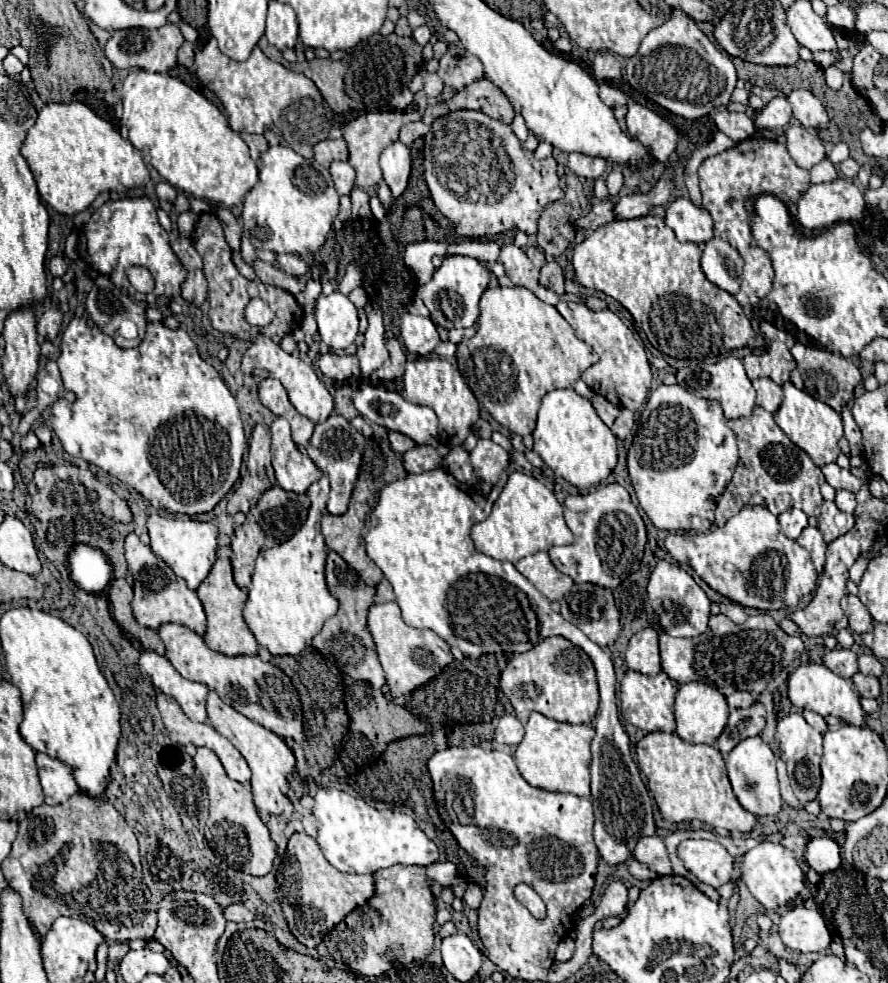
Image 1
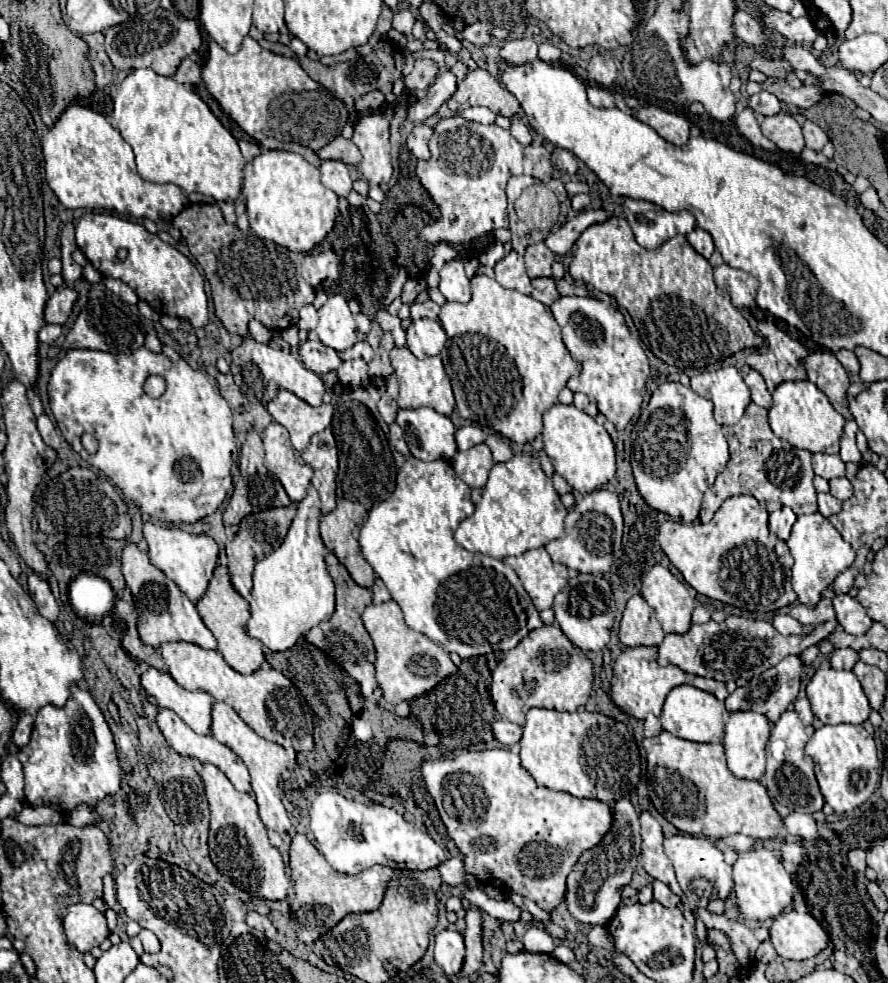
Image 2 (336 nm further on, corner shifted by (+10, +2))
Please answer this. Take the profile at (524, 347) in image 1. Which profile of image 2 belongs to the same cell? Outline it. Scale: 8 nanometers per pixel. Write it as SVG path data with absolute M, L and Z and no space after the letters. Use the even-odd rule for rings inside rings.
M477 274L471 278L471 300L467 304L445 302L441 306L439 322L447 332L447 346L441 352L441 360L451 378L461 418L491 428L515 444L533 442L543 430L543 412L557 404L557 396L567 386L567 380L581 372L579 362L571 358L561 340L561 328L551 316L549 306L533 296L507 290L493 278Z

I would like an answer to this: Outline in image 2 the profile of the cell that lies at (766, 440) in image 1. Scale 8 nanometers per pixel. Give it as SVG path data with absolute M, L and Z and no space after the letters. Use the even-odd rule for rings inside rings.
M749 404L739 424L723 426L723 432L729 442L731 456L729 456L727 468L715 478L715 484L705 492L701 514L699 514L701 522L709 522L717 512L717 508L727 498L737 494L751 494L767 508L773 506L775 502L781 502L783 506L789 506L795 514L817 512L811 452L779 440L767 422L765 408L759 408L757 404Z

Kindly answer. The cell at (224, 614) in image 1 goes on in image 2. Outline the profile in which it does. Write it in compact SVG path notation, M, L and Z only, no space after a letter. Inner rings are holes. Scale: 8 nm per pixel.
M225 566L215 568L215 574L211 578L207 592L197 602L197 610L199 610L199 616L203 618L203 622L207 624L207 628L211 628L213 636L217 638L219 652L223 654L225 662L233 670L237 670L241 674L253 674L255 670L259 670L259 666L265 662L263 644L255 638L249 638L249 634L245 630L247 620L249 620L249 602L233 588L233 584L229 580L229 572Z

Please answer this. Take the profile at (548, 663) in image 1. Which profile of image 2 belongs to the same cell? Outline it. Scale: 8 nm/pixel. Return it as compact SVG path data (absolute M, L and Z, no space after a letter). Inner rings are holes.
M559 624L551 626L541 626L537 630L531 630L507 656L497 664L497 668L492 671L491 698L497 712L523 726L525 724L525 714L529 708L555 708L559 712L575 712L579 706L585 706L589 696L591 696L591 686L593 686L593 662L585 656L583 650L579 650L575 644L567 640Z

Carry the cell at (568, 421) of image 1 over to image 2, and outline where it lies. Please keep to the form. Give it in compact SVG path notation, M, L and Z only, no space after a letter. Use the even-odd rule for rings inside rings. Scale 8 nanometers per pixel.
M555 404L543 414L543 442L545 452L553 460L555 472L567 480L571 488L581 494L599 490L615 476L615 446L607 430L597 424L589 414L577 410L573 404Z

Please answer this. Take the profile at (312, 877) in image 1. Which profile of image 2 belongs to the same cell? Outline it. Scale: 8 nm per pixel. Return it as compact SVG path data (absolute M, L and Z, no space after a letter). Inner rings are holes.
M297 834L291 842L291 878L295 888L295 900L291 904L291 922L297 930L297 936L305 944L313 944L319 936L331 930L339 920L347 914L361 914L371 912L381 906L383 894L387 890L387 882L393 876L389 866L373 866L359 872L357 876L341 874L333 870L323 854L311 844L311 840L303 834Z

